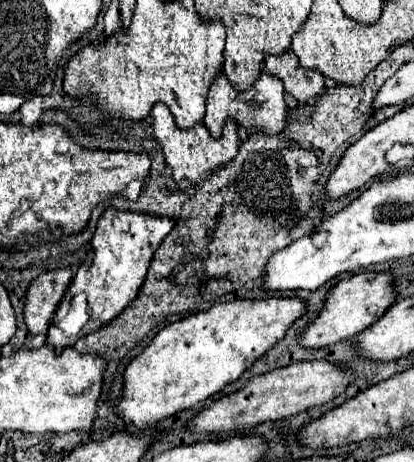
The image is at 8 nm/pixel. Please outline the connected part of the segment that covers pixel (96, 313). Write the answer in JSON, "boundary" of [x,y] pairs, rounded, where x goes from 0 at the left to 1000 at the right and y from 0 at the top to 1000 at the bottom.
{"boundary":[[[258,448],[234,483],[234,500],[220,517],[210,561],[186,582],[167,626],[196,626],[215,652],[215,695],[210,703],[157,738],[147,751],[133,751],[133,764],[147,764],[162,747],[176,747],[186,734],[244,712],[268,699],[283,677],[292,677],[336,634],[365,561],[399,517],[399,509],[418,496],[423,478],[413,470],[370,470],[370,461],[331,461],[331,457],[287,457],[278,448]]]}

